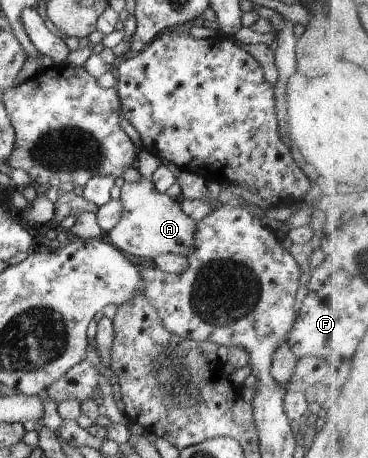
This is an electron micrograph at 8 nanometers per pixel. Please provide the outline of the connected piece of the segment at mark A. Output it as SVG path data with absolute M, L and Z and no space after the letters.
M141 177L137 182L125 182L121 187L119 199L123 203L123 215L107 235L115 249L127 255L151 260L164 253L181 257L189 255L197 222L183 213L178 199L157 191L154 183L145 177Z

